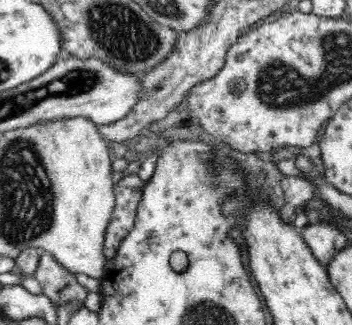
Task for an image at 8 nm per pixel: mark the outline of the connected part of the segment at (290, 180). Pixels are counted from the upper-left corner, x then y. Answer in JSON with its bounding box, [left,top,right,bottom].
[279,176,312,222]

